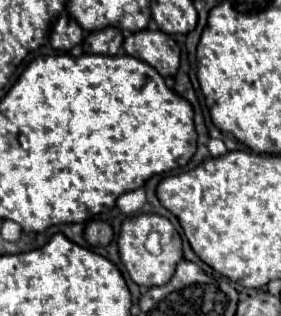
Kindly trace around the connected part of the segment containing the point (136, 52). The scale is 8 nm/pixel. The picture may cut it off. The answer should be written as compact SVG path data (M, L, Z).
M141 30L125 38L123 48L129 56L135 56L151 64L163 78L175 76L179 68L179 46L161 30Z

